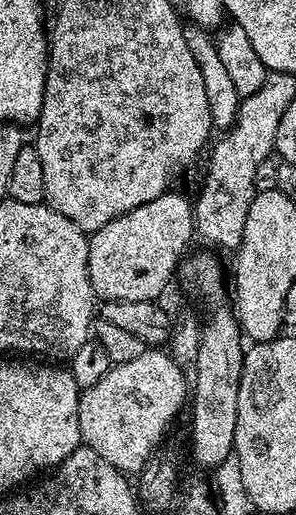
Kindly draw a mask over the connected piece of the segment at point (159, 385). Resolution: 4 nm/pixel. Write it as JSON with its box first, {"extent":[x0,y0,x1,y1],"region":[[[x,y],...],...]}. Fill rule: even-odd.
{"extent":[80,349,188,472],"region":[[[148,349],[133,361],[113,364],[96,385],[80,394],[82,443],[96,449],[104,461],[120,472],[141,471],[163,446],[162,438],[181,413],[182,406],[183,411],[187,406],[188,375],[186,379],[182,371],[185,371],[183,364],[162,349]]]}

